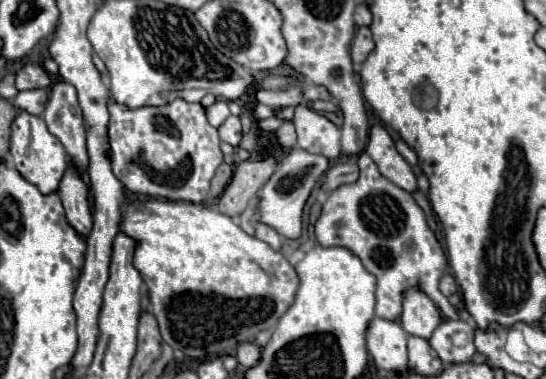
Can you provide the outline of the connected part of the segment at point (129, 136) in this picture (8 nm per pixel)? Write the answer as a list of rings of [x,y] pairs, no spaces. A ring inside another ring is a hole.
[[[109,98],[109,160],[117,180],[135,194],[167,200],[187,200],[201,204],[209,192],[209,182],[223,162],[219,134],[207,122],[201,104],[175,98],[163,106],[127,108]]]

